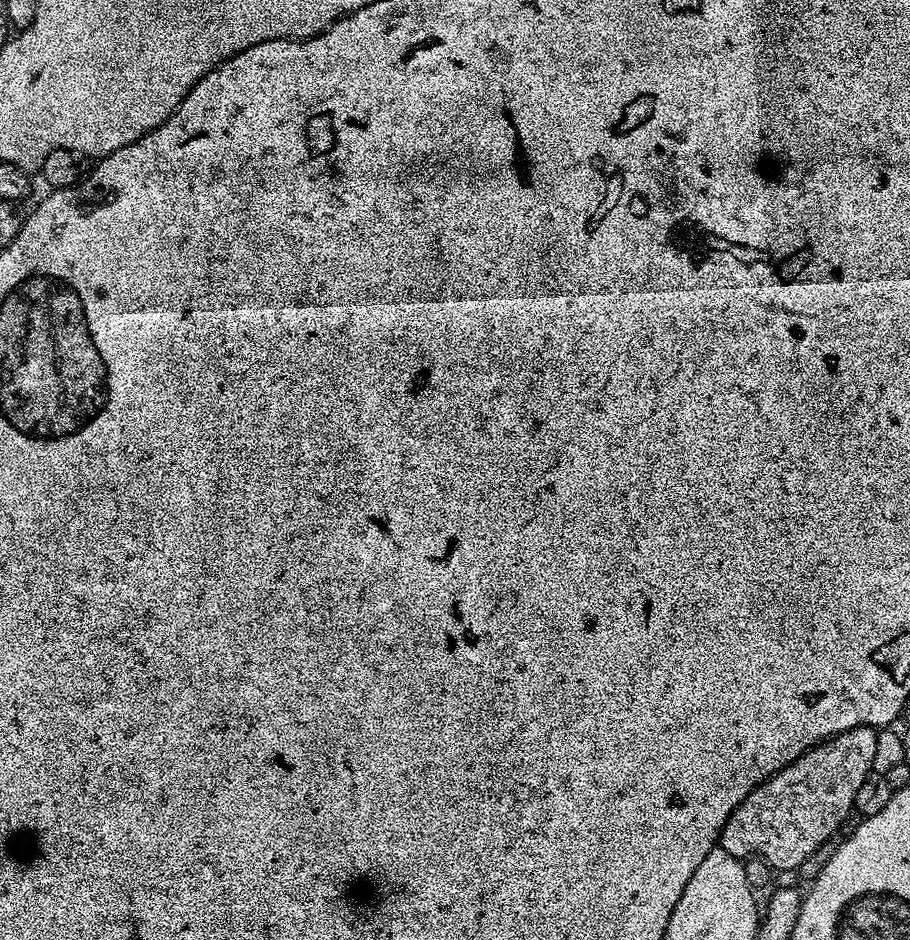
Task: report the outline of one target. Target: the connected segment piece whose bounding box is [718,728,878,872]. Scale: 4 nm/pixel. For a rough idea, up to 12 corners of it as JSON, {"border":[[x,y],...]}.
{"border":[[874,728],[778,769],[719,847],[802,867],[853,811]]}

